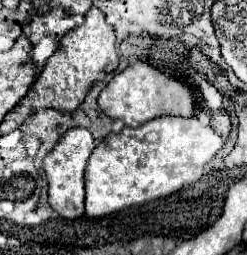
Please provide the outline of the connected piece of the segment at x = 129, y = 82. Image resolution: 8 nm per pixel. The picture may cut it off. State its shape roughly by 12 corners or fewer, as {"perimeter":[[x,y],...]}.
{"perimeter":[[139,60],[113,76],[97,104],[137,128],[193,116],[193,78]]}

